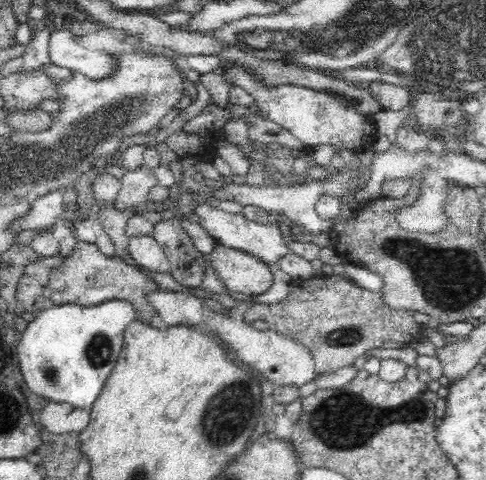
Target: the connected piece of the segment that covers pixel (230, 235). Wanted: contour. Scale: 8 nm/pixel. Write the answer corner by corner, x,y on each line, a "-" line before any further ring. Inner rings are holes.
200,203
194,208
195,220
202,225
208,234
214,239
217,245
226,246
226,248
243,250
246,254
251,254
258,258
269,268
276,264
282,256
289,253
287,242
284,241
283,234
278,228
277,223
260,224
256,221
246,219
243,213
228,214
222,210
216,210
205,203

